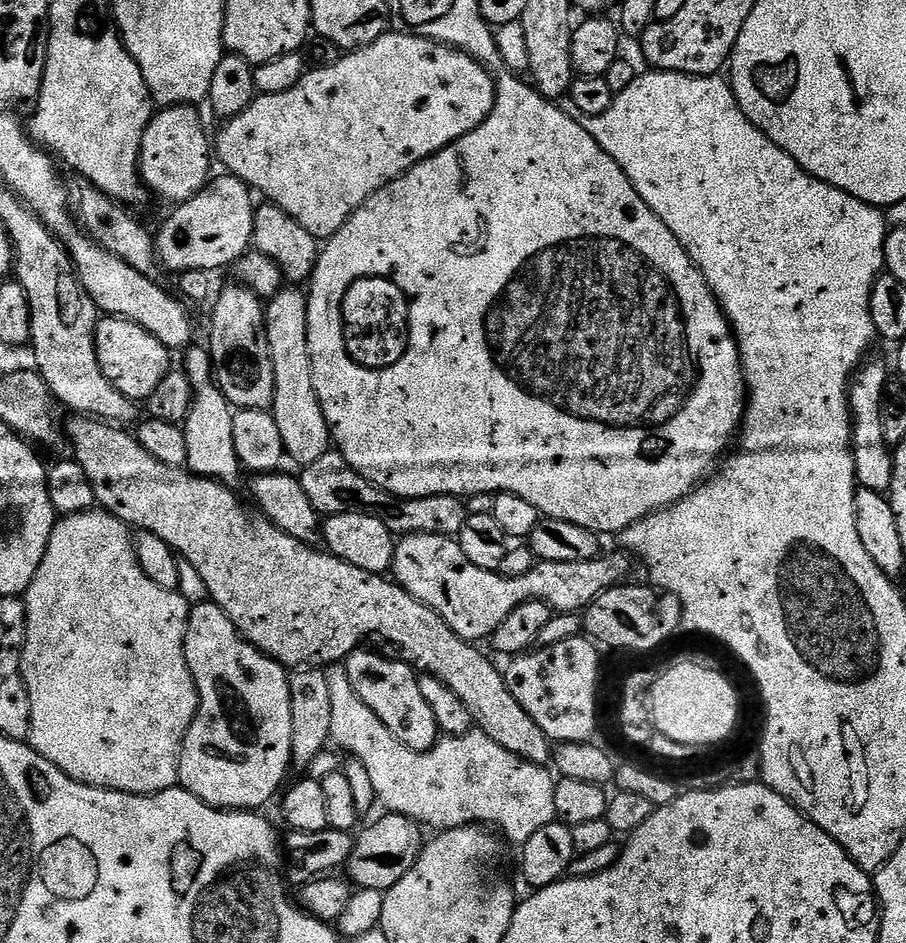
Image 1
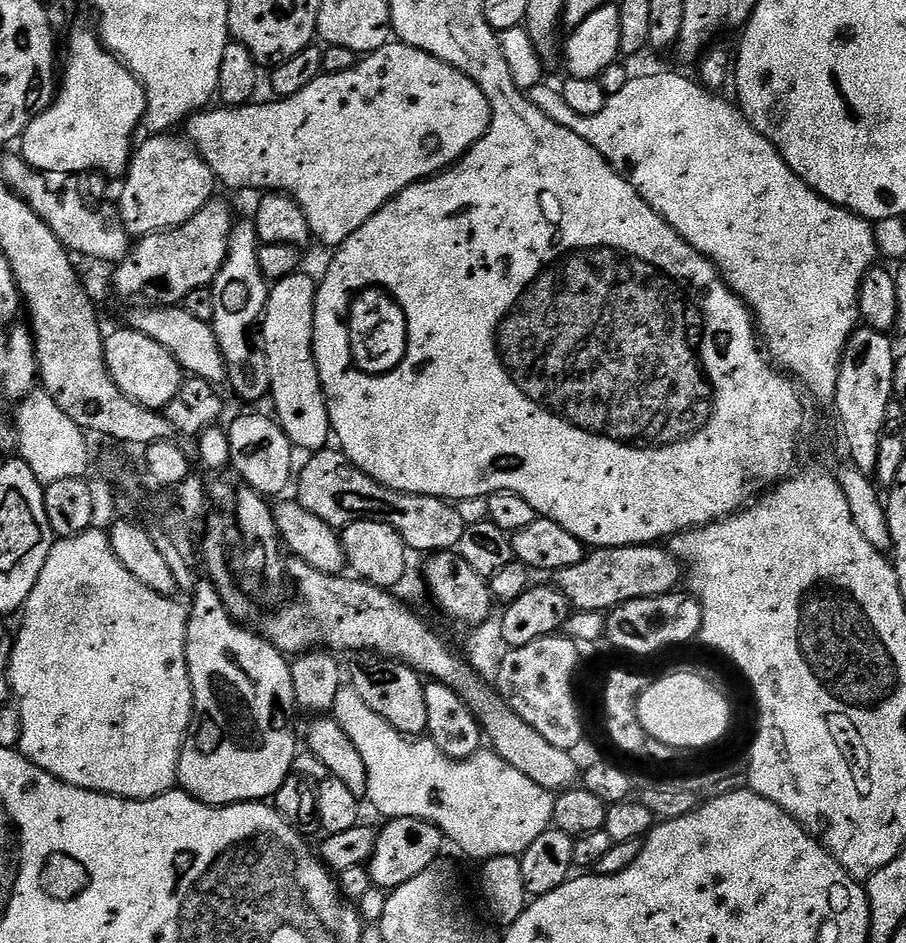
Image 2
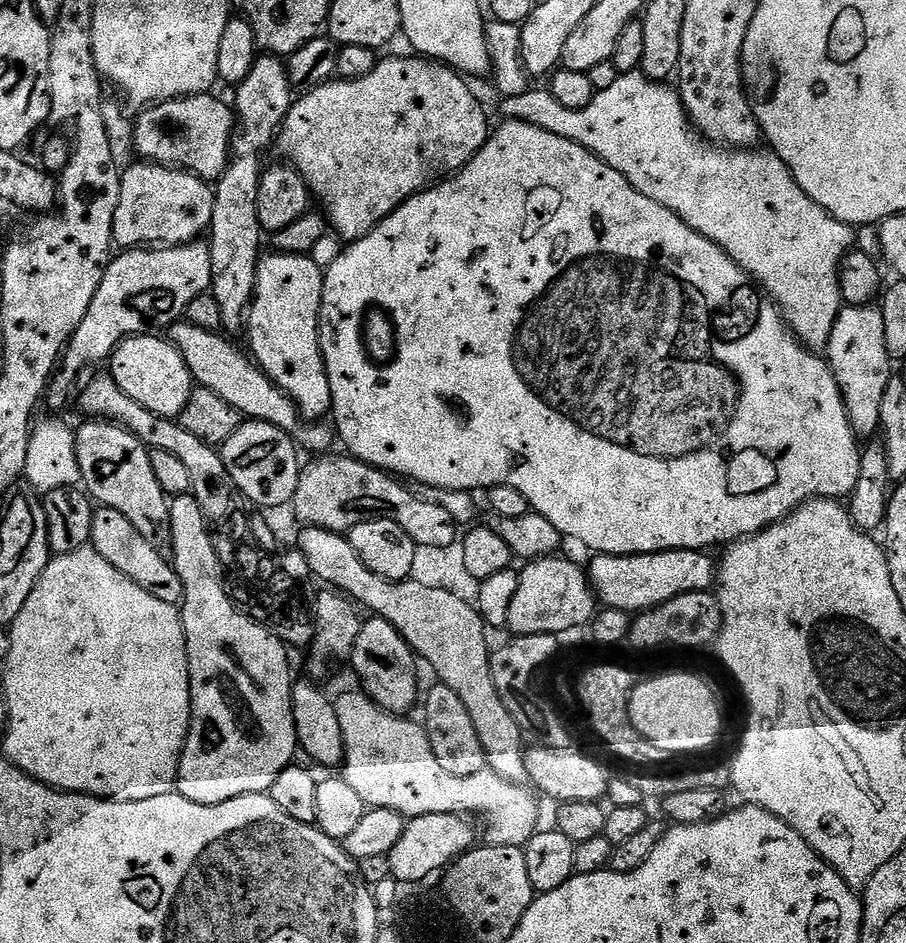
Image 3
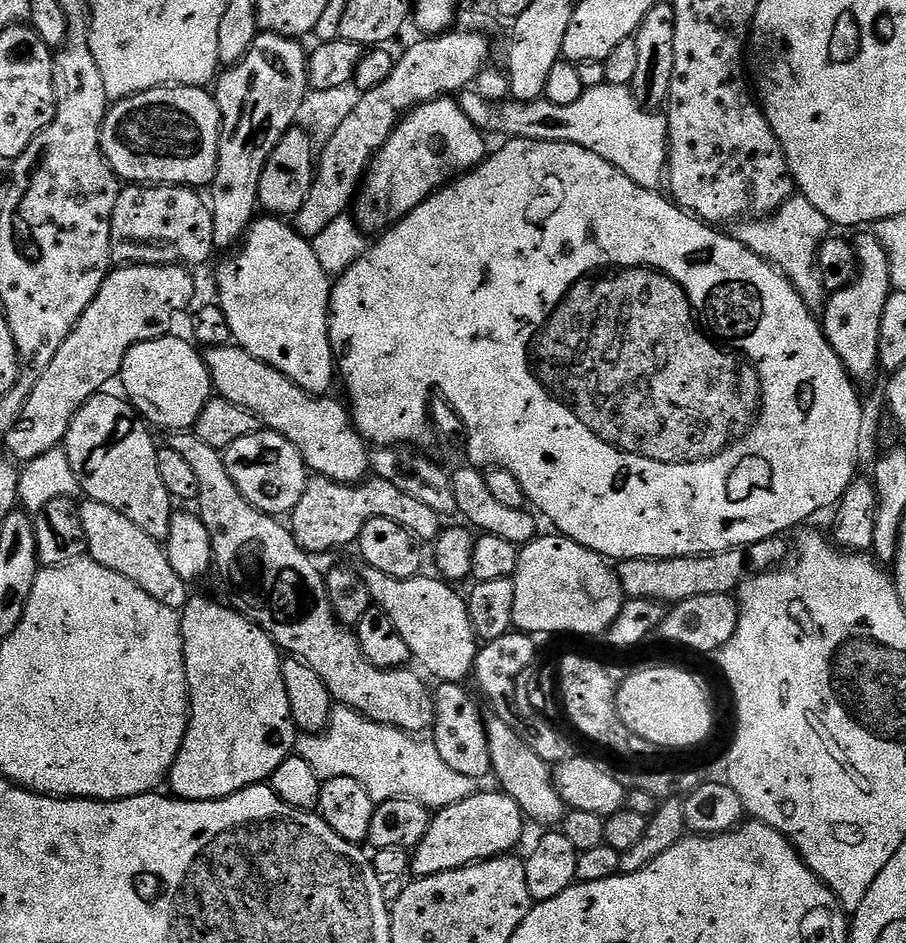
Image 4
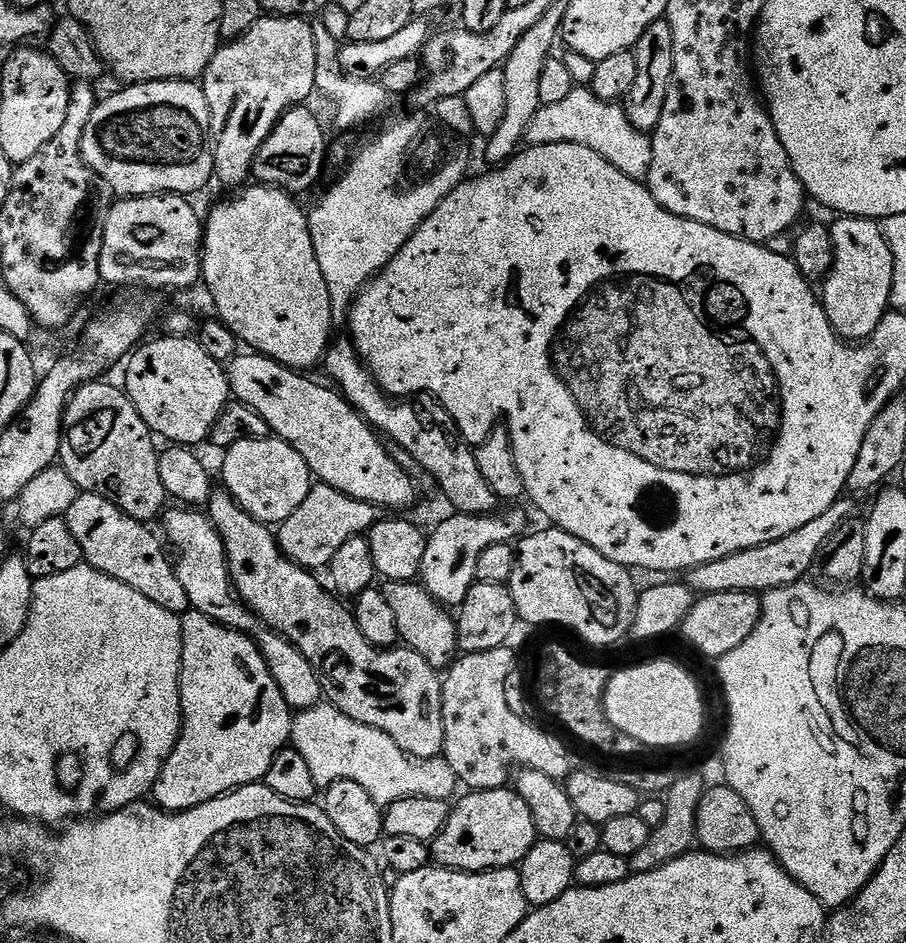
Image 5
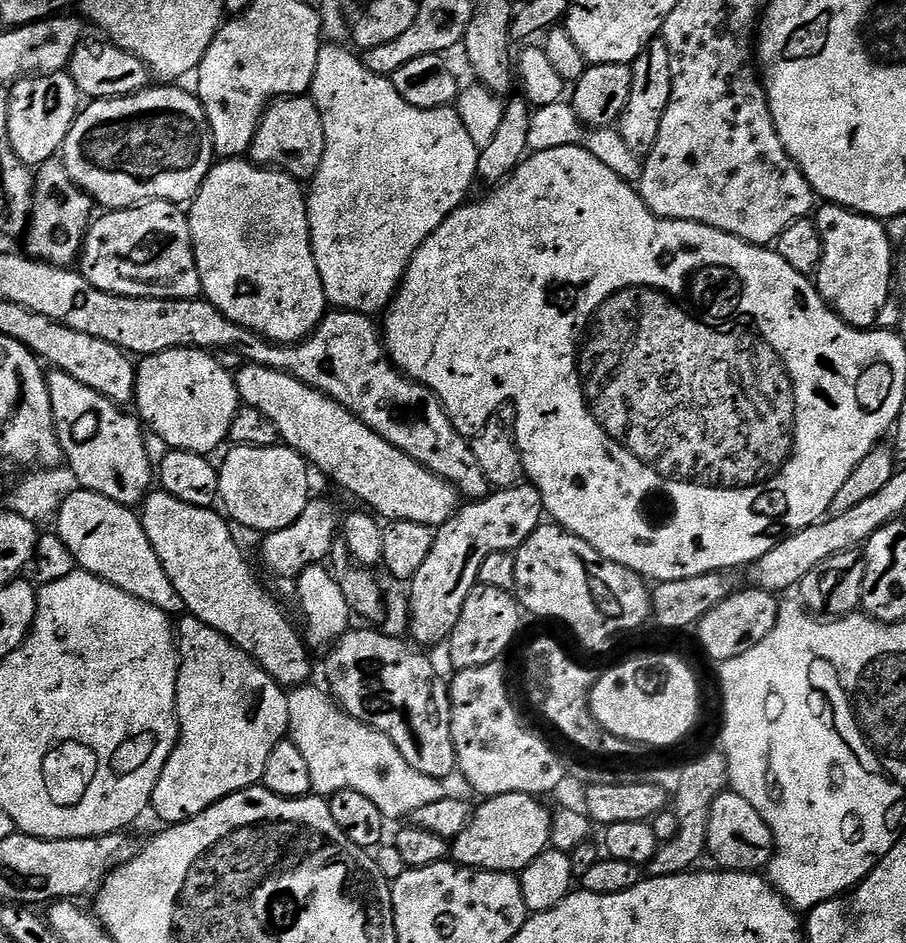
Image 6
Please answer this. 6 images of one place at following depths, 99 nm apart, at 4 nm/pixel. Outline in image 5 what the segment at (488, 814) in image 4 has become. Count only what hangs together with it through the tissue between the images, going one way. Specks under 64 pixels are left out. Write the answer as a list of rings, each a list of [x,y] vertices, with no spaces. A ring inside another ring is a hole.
[[[508,786],[485,792],[472,790],[464,795],[468,796],[461,795],[451,805],[442,834],[431,841],[431,859],[441,868],[455,868],[458,872],[488,872],[491,868],[519,866],[538,839],[530,806]]]

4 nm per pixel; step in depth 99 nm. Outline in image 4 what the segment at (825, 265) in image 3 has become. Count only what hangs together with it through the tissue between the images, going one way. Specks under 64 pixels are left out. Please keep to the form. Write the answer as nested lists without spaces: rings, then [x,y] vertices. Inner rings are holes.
[[[605,82],[602,86],[586,88],[582,98],[578,98],[578,102],[572,103],[571,106],[554,106],[554,102],[543,98],[530,102],[511,98],[507,100],[482,100],[472,90],[459,93],[458,99],[466,118],[470,118],[480,132],[485,134],[501,132],[501,137],[517,140],[566,142],[574,146],[582,146],[586,150],[598,154],[598,158],[602,158],[613,164],[618,170],[622,170],[622,174],[626,174],[626,178],[630,178],[638,186],[656,190],[665,183],[668,167],[668,121],[659,111],[649,110],[647,107],[641,106],[632,95],[631,87]],[[796,194],[785,204],[781,204],[771,214],[756,218],[753,224],[740,222],[735,225],[734,235],[754,254],[763,256],[770,264],[775,264],[798,290],[798,294],[816,310],[825,303],[824,283],[816,271],[816,255],[820,253],[822,241],[829,235],[830,225],[821,212],[814,210],[805,196]]]

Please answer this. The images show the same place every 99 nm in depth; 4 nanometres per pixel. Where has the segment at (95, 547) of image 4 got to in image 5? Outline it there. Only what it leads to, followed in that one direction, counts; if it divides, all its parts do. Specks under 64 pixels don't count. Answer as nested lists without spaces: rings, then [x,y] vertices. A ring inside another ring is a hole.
[[[95,492],[77,495],[66,519],[70,526],[70,534],[78,538],[78,546],[84,555],[83,563],[97,568],[110,578],[118,578],[118,582],[126,582],[126,586],[134,586],[138,594],[146,594],[146,598],[150,598],[150,602],[158,602],[162,610],[170,610],[177,614],[189,611],[186,589],[183,588],[182,582],[178,582],[173,561],[161,537],[156,537],[148,529],[151,527],[147,523],[130,518],[116,505],[115,500]]]

